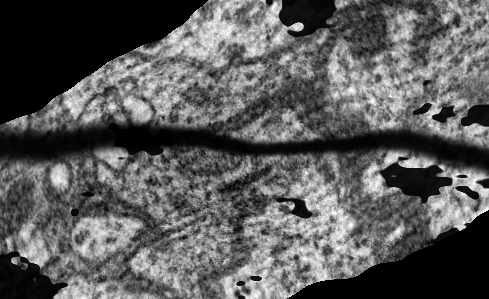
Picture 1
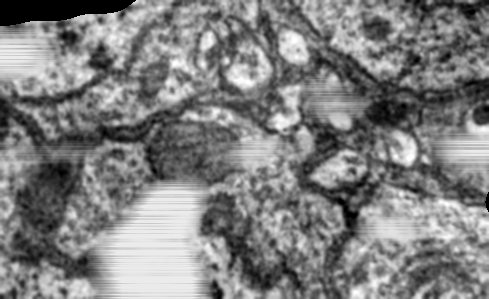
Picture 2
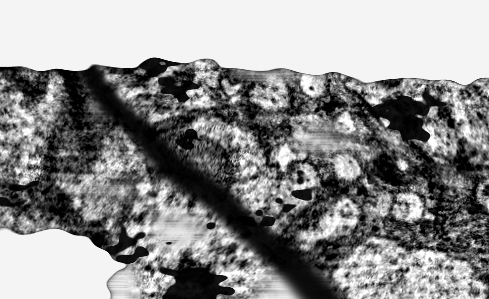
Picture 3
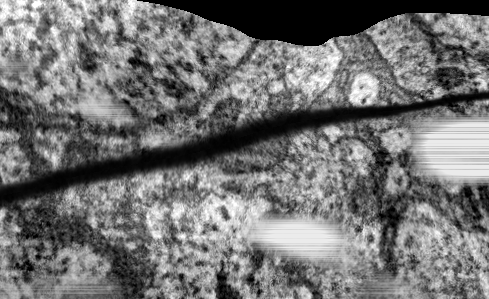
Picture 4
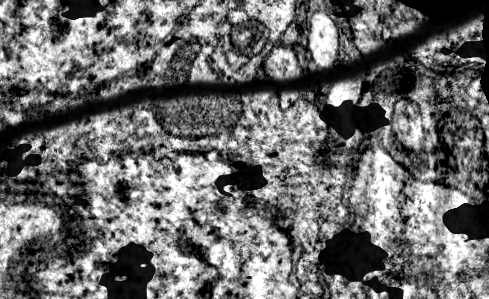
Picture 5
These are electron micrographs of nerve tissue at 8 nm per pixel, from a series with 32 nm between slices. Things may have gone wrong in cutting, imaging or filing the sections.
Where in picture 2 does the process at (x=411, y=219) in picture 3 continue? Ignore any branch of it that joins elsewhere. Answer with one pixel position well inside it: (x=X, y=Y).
(x=403, y=148)

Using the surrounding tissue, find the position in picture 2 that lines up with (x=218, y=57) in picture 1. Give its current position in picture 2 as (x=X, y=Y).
(x=114, y=54)

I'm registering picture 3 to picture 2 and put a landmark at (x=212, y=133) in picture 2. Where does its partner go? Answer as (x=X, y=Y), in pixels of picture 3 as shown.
(x=210, y=158)

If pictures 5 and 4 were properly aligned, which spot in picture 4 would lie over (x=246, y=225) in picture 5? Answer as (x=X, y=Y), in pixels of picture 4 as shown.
(x=275, y=275)

